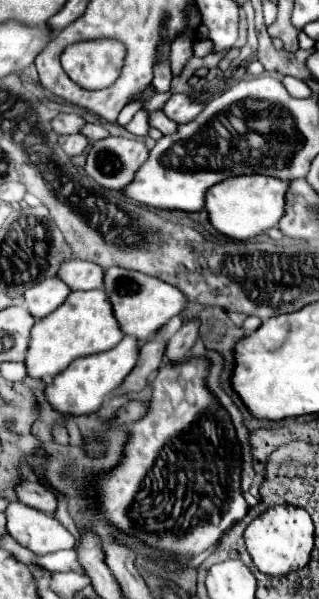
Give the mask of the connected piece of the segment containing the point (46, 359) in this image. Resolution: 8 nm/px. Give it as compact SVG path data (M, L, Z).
M104 290L70 292L60 308L34 324L30 348L26 354L26 368L30 378L48 380L60 374L72 360L112 350L122 340L122 330L114 320L110 300Z

